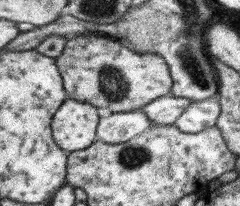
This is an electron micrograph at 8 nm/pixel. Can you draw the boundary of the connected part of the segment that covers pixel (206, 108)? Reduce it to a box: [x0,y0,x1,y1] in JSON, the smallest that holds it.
[172,100,220,134]

